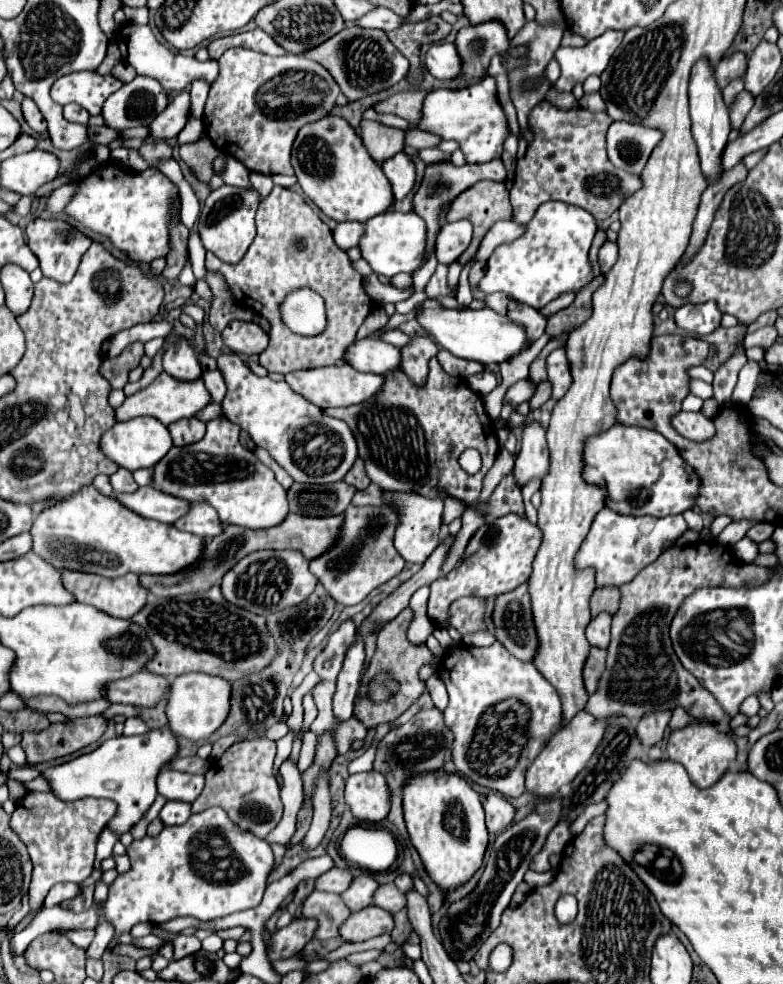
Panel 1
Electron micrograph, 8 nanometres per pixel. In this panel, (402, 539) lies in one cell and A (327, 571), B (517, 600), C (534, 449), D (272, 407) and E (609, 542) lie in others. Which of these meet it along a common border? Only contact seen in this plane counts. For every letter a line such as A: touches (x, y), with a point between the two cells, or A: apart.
A: touches (394, 532)
B: apart
C: apart
D: apart
E: apart

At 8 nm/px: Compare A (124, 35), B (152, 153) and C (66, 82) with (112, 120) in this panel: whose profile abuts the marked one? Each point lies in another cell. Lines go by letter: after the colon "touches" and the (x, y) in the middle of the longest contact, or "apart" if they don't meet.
A: touches (156, 81)
B: apart
C: touches (109, 97)

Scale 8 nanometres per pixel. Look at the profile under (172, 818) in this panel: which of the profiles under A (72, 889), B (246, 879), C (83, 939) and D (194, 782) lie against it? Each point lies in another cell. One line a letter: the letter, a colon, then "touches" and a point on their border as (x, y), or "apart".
A: apart
B: touches (178, 824)
C: apart
D: touches (180, 800)

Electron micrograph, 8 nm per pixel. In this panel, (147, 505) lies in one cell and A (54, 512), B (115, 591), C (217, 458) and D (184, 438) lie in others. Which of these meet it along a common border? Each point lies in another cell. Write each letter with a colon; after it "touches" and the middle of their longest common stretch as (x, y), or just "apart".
A: touches (139, 514)
B: apart
C: touches (170, 494)
D: apart

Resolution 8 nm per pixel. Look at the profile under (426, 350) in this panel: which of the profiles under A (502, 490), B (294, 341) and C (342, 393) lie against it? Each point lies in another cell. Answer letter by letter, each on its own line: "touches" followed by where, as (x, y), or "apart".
A: touches (411, 378)
B: apart
C: apart

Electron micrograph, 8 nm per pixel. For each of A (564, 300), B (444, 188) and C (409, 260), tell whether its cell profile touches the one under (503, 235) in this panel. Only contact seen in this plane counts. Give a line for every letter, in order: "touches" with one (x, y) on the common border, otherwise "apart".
A: apart
B: apart
C: apart

